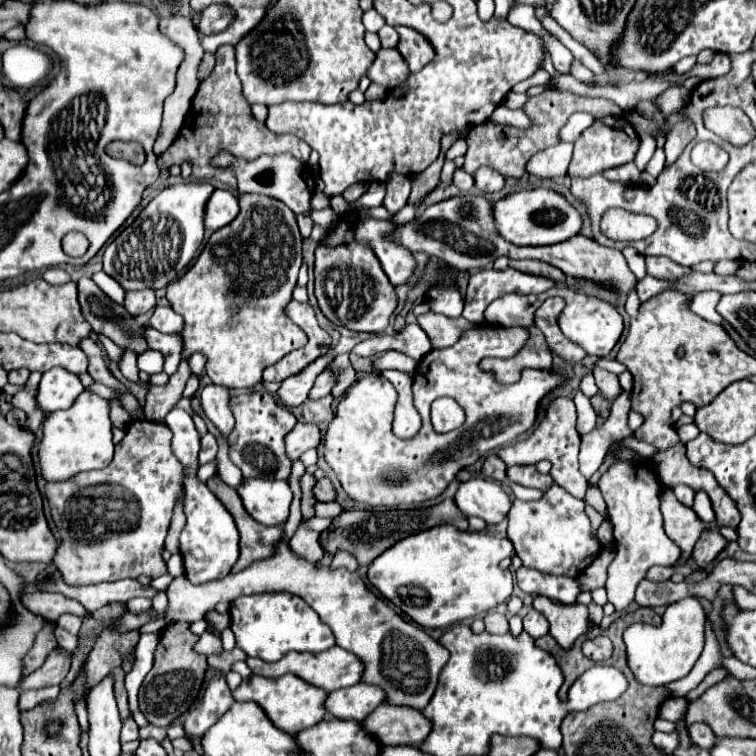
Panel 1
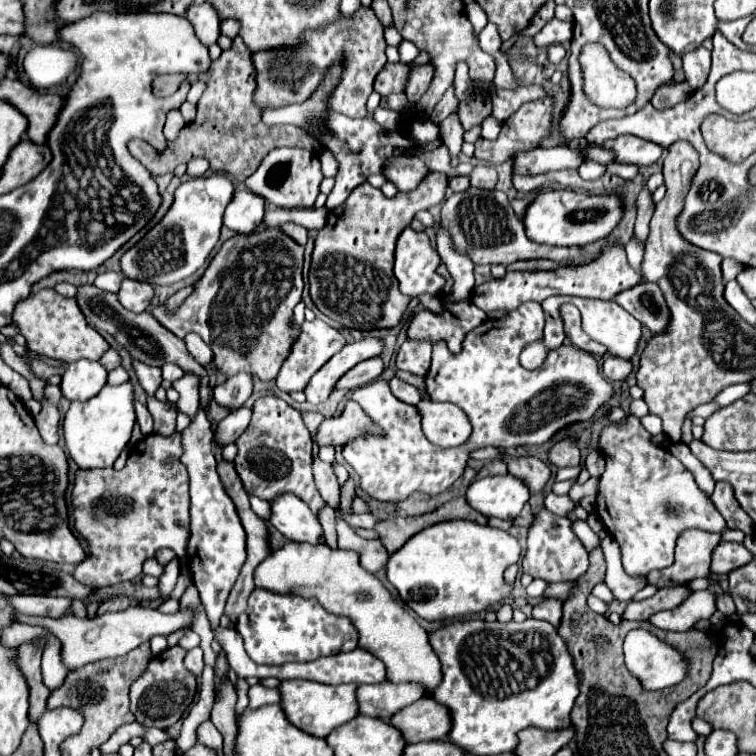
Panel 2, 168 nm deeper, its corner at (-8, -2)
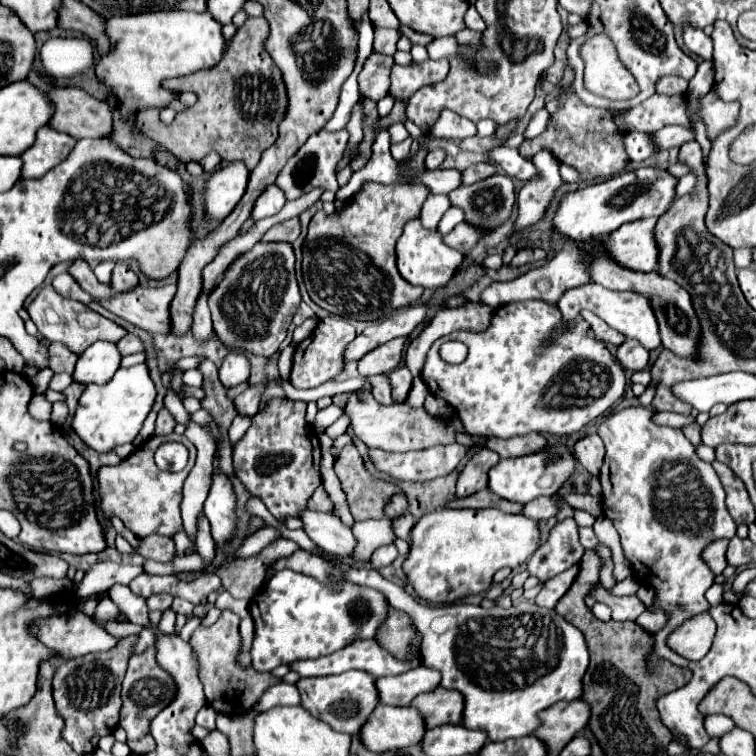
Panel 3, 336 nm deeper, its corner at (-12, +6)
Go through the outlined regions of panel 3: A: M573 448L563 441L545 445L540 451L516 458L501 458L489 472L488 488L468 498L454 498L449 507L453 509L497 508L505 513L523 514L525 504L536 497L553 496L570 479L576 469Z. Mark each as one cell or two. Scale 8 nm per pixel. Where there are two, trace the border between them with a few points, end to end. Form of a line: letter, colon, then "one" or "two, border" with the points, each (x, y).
A: two, border (488, 488), (503, 498), (524, 504)

